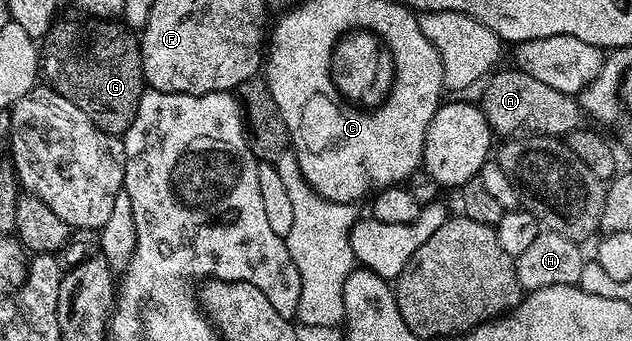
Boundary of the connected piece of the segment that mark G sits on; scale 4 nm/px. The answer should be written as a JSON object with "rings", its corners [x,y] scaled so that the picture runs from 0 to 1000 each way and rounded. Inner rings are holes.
{"rings":[[[127,47],[122,65],[90,62],[66,114],[66,229],[111,305],[130,317],[157,381],[195,399],[215,349],[231,243],[222,114],[177,59]]]}

